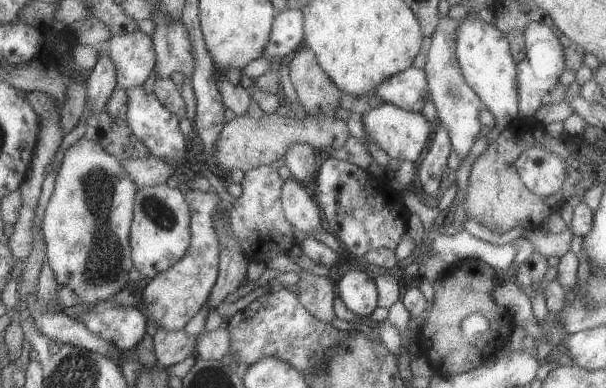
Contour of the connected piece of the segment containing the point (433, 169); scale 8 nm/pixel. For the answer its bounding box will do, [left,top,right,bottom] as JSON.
[418,125,452,205]

